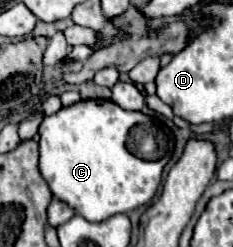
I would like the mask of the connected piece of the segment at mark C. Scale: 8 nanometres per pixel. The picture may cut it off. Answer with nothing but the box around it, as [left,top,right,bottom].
[39,100,169,222]

